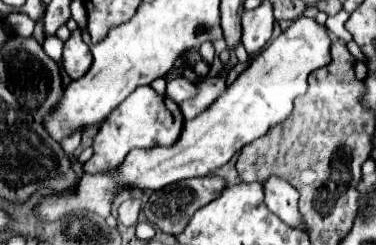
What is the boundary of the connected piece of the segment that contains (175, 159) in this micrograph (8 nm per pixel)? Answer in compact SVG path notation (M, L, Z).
M300 16L296 18L274 42L270 42L238 76L238 80L224 90L224 94L194 120L184 122L182 136L174 146L168 148L150 148L150 150L131 150L116 170L116 174L84 174L78 190L66 196L50 196L42 200L36 208L40 220L60 220L78 210L90 210L104 218L110 214L112 200L116 198L116 188L120 184L132 184L138 188L160 190L168 184L208 176L216 168L224 166L242 146L264 136L274 124L286 120L292 112L296 96L302 96L308 88L306 78L312 70L328 66L330 58L330 38L324 24L318 24L314 18Z

